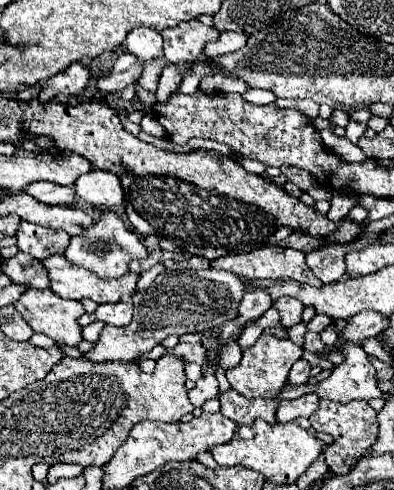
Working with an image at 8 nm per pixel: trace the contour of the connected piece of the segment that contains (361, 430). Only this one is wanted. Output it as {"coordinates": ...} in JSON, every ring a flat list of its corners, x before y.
{"coordinates":[[321,398,317,414,313,414,309,422,317,432,327,432,335,438,335,442,327,446,323,456,327,460,327,466,337,474,347,474,351,468,345,464,345,460,349,456,361,456,377,440,377,412,369,406,369,402,363,402,363,400,341,404,341,402]]}

